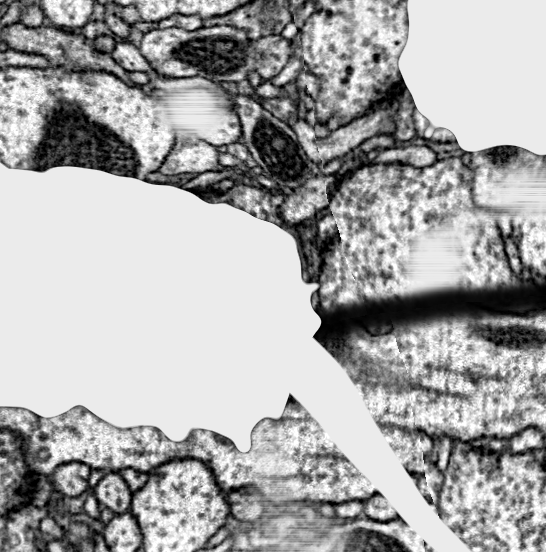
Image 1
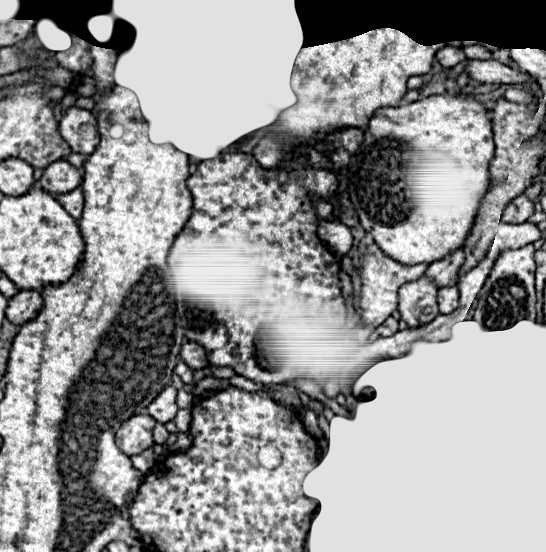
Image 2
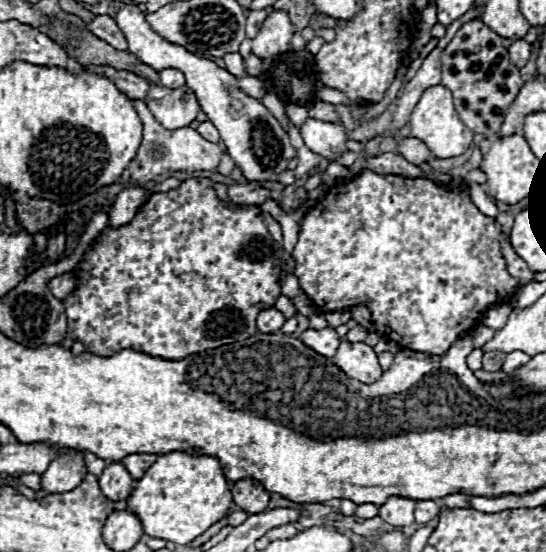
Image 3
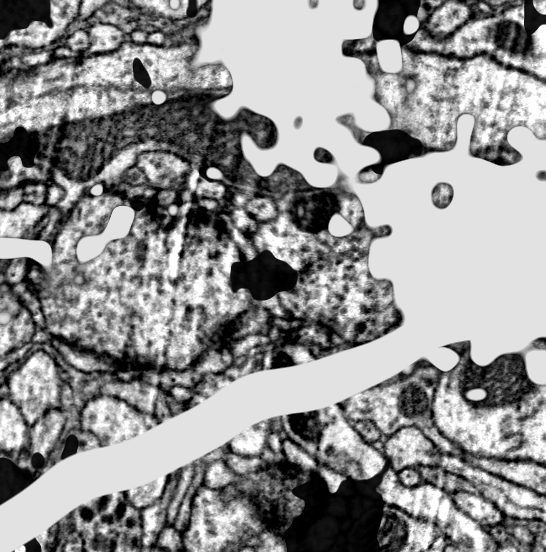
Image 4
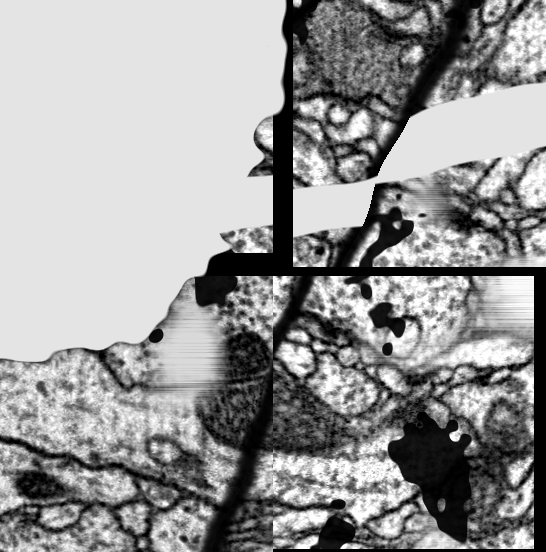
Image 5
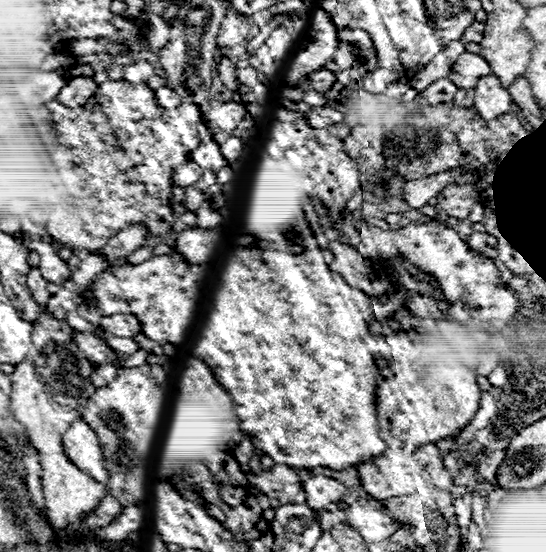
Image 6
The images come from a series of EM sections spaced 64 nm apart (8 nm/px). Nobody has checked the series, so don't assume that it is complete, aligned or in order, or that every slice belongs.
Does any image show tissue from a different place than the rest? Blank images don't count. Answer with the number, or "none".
6

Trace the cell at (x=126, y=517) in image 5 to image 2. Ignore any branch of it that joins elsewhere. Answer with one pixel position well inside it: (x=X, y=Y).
(x=59, y=177)

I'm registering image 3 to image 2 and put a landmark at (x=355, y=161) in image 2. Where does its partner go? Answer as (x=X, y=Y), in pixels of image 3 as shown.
(x=52, y=193)

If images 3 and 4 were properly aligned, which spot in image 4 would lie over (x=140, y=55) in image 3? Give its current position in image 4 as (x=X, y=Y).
(x=442, y=493)

